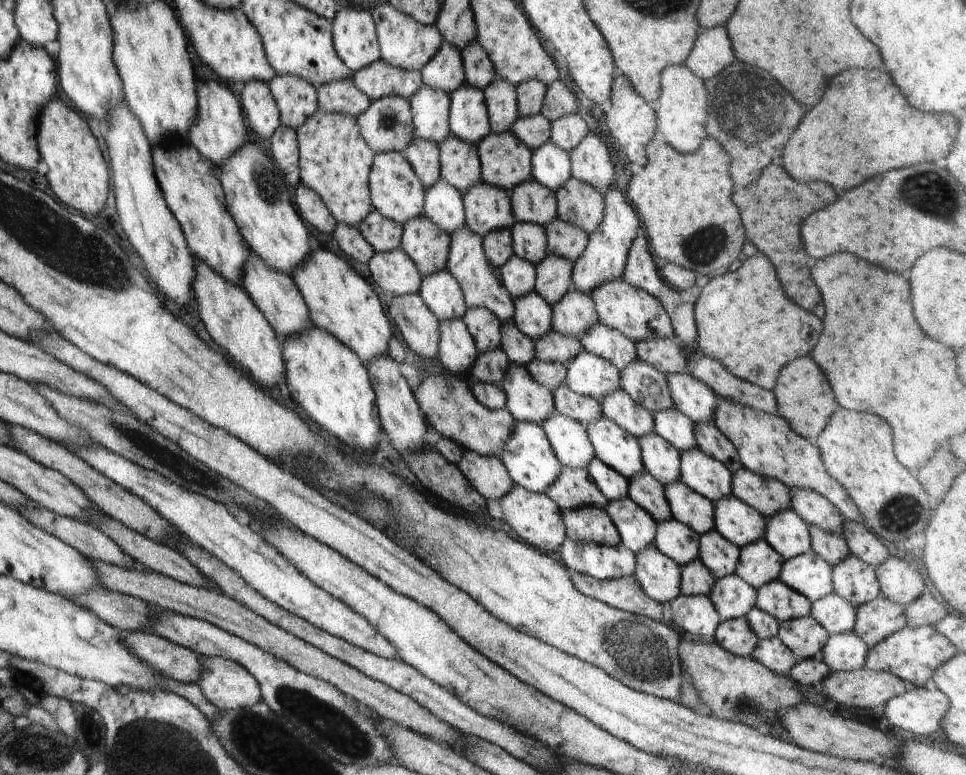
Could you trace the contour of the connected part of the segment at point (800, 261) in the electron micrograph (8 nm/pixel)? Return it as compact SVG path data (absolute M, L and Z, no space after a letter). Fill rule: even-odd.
M772 163L764 168L759 178L750 188L740 188L732 194L734 204L740 208L748 242L753 242L759 252L770 259L786 296L800 308L812 310L816 302L820 302L820 290L812 282L812 258L805 251L800 234L801 224L814 211L832 204L836 200L836 192L832 186L822 182L804 184L794 180L783 166L774 166Z

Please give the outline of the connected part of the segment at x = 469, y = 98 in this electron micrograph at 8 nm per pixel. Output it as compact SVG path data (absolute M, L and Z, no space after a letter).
M465 82L451 92L450 100L451 134L469 143L478 144L491 132L484 91Z

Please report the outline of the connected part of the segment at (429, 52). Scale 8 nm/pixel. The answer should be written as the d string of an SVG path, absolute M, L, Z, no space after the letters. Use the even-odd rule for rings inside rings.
M383 3L371 10L375 22L381 59L388 64L406 70L420 70L437 52L443 43L443 36L436 25L423 25L413 16Z

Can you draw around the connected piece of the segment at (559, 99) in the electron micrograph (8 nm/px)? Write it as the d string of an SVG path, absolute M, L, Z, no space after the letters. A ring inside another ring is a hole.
M556 79L546 87L541 113L550 122L555 121L565 114L576 112L576 97L568 89L566 83L560 79Z

